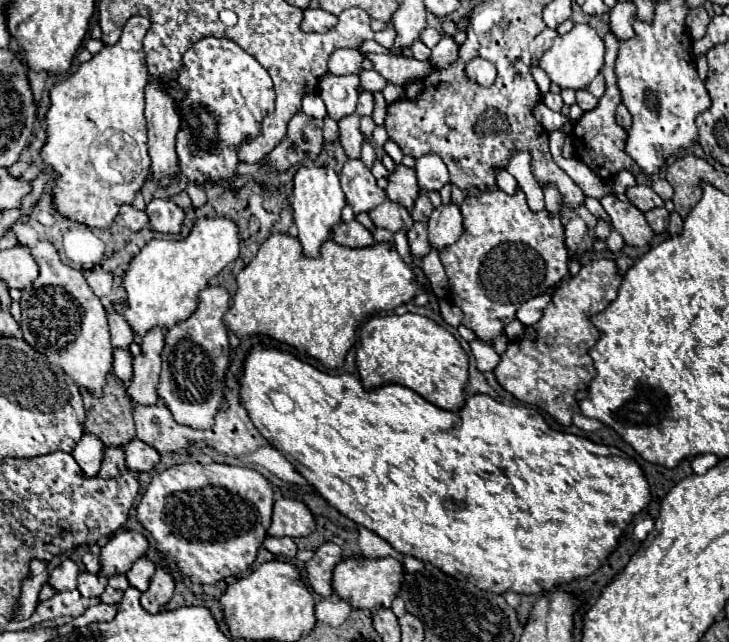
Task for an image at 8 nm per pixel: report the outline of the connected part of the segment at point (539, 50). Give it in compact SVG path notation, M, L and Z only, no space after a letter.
M544 29L544 31L530 43L530 53L532 53L532 63L534 63L534 67L538 65L542 53L552 47L552 43L554 43L556 37L558 37L558 33L556 33L554 29Z

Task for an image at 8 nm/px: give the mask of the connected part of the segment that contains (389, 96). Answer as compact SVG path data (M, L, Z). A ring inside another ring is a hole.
M386 83L386 87L384 87L382 93L384 93L384 99L386 99L388 105L390 105L392 101L404 97L404 89L402 89L400 85L394 85L394 83Z

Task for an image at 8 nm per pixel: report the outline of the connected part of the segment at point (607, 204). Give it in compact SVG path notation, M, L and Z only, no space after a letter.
M614 193L603 197L600 203L608 213L612 227L624 237L628 245L642 247L650 243L650 239L654 237L654 231L650 229L644 213L638 207L634 207L630 202L620 201Z

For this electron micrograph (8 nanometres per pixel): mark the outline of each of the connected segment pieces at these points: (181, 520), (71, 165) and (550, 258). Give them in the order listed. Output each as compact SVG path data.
M198 461L172 465L166 471L154 475L150 487L146 489L138 505L138 521L156 539L158 551L172 557L182 573L186 573L192 583L216 583L230 575L244 575L254 563L258 547L262 545L268 527L272 523L274 489L266 477L258 471L242 465L210 463L202 465Z
M130 17L118 43L104 45L100 53L82 63L76 73L72 73L66 81L56 83L50 91L52 105L46 115L48 141L42 147L42 159L50 163L56 173L60 173L54 185L54 203L64 217L84 223L92 229L110 227L120 211L120 205L132 203L136 191L140 191L150 175L148 129L144 117L144 87L148 83L148 69L142 49L142 39L148 29L148 17Z
M520 187L514 195L508 195L500 189L468 193L460 205L460 211L464 215L464 233L456 243L440 251L440 261L448 275L450 299L464 311L462 325L472 329L484 343L492 343L494 337L504 333L504 327L516 319L516 309L520 309L524 301L542 295L568 275L570 251L564 237L564 225L560 213L550 215L546 209L534 213L528 207L526 195Z

